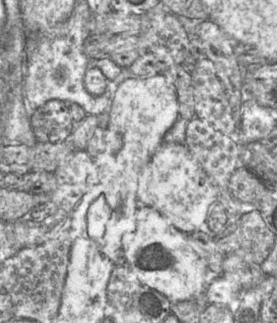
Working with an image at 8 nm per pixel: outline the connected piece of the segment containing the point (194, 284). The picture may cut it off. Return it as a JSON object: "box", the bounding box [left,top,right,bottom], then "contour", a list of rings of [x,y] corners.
{"box":[122,206,207,303],"contour":[[[141,206],[137,211],[133,232],[124,238],[122,249],[129,268],[144,287],[155,289],[171,303],[184,301],[205,293],[207,265],[196,252],[186,234],[176,229],[157,210]]]}

